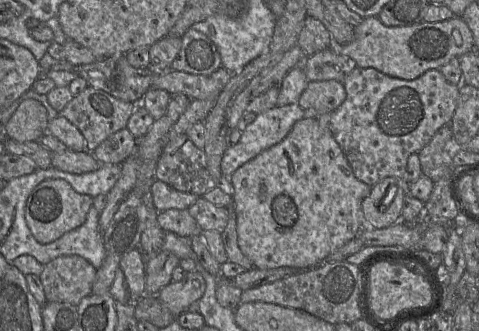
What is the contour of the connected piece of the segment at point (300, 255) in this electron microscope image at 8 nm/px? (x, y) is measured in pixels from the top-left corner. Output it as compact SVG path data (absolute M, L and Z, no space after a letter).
M308 114L297 121L281 142L240 166L230 176L229 181L238 245L254 268L318 267L331 253L357 237L365 227L362 202L369 196L372 186L355 177L332 133L320 124L314 114Z

